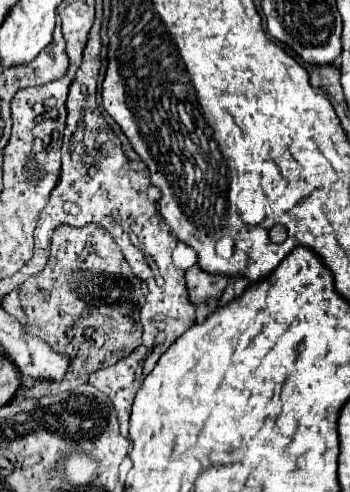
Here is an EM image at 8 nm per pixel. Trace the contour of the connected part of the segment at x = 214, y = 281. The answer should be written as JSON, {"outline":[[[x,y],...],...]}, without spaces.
{"outline":[[[194,264],[192,268],[186,270],[186,288],[188,288],[190,302],[194,306],[208,304],[212,300],[220,300],[226,282],[228,282],[228,278],[224,278],[224,276],[204,274],[204,270],[198,268],[198,264]]]}

